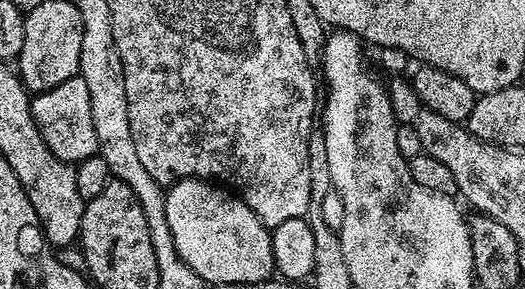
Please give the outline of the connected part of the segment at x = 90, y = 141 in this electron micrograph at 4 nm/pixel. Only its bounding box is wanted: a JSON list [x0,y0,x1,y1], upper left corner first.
[32,76,98,164]

